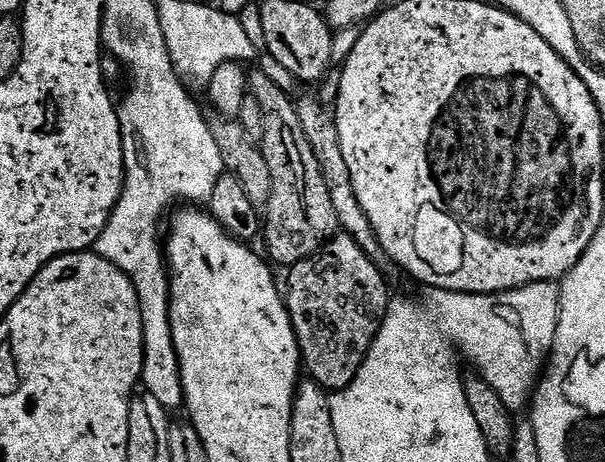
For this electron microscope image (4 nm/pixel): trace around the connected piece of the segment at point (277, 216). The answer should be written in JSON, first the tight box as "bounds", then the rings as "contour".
{"bounds":[247,70,340,269],"contour":[[[252,70],[247,77],[247,89],[250,98],[261,105],[261,150],[265,165],[269,165],[269,177],[273,177],[261,239],[267,242],[266,258],[272,264],[280,263],[283,269],[289,269],[321,250],[340,230],[340,225],[337,213],[333,213],[333,200],[329,198],[325,177],[321,177],[321,165],[317,165],[317,157],[305,138],[305,129],[301,129],[296,100],[287,96],[288,88],[273,81],[266,70]]]}

